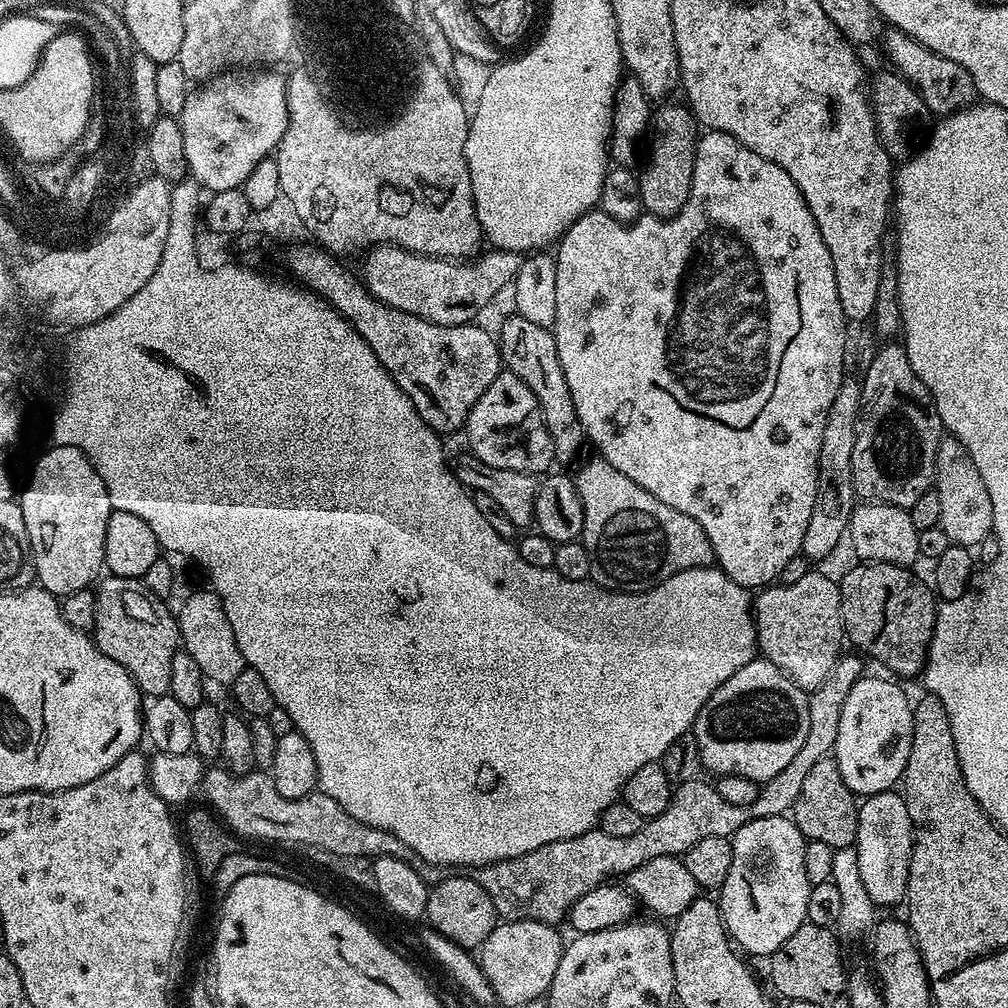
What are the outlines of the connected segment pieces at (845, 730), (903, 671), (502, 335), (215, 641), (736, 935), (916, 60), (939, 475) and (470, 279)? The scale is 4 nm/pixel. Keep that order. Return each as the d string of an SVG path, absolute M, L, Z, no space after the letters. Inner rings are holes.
M865 675L850 688L832 754L853 795L865 798L893 789L902 779L913 740L913 705L894 682Z
M860 562L857 565L838 580L840 613L847 639L851 643L853 640L865 657L873 656L882 667L900 676L919 677L928 661L928 647L936 625L937 597L927 583L915 580L903 564Z
M513 314L501 322L498 331L498 343L500 346L500 358L503 367L507 371L518 374L526 386L530 386L530 391L534 393L534 398L538 398L538 406L542 410L542 418L546 422L546 430L552 439L552 450L557 461L572 460L580 452L580 447L585 447L586 437L584 428L578 422L578 414L574 410L574 402L570 398L570 386L566 386L566 374L562 374L562 362L558 358L558 346L556 345L556 333L551 327L543 328L537 323L530 322L527 318L522 318Z
M210 588L190 595L176 612L177 624L183 649L198 662L198 670L202 670L205 681L230 686L238 674L246 667L242 658L242 650L234 639L234 632L226 618L221 597Z
M787 815L767 816L766 818L758 818L746 822L746 826L742 826L742 830L738 830L735 836L731 837L732 841L732 861L730 862L730 874L726 874L726 882L718 890L718 903L720 905L720 913L724 919L724 928L728 931L729 937L737 949L743 950L749 957L764 956L771 957L773 952L778 950L778 946L782 946L782 942L786 942L786 938L790 938L790 934L794 934L794 930L798 930L798 926L806 923L808 915L806 914L806 902L810 898L810 890L812 885L806 878L806 858L804 857L804 845L806 843L804 835L798 830L798 826ZM758 866L776 866L776 874L764 882L758 878ZM780 878L798 878L798 886L794 886L796 880L792 880L792 888L794 888L794 920L784 920L784 922L774 922L774 920L766 920L766 912L770 912L770 904L776 900L774 898L774 890L780 888Z
M889 27L887 31L884 36L884 52L893 64L889 65L915 86L916 92L933 117L943 118L977 103L978 93L974 78L970 78L970 74L962 70L958 62L950 62L950 58L934 54L934 50L922 46L917 40L894 27Z
M947 434L941 435L938 442L934 490L938 494L938 502L942 509L938 527L946 530L949 542L972 550L975 549L975 544L980 544L987 536L989 539L993 535L992 507L986 482L982 482L982 474L978 474L974 462L970 462L966 446L962 446L962 442Z
M375 245L363 256L360 274L372 296L435 325L460 325L477 319L504 285L513 281L523 257L512 251L488 250L469 260L418 255L396 245Z

